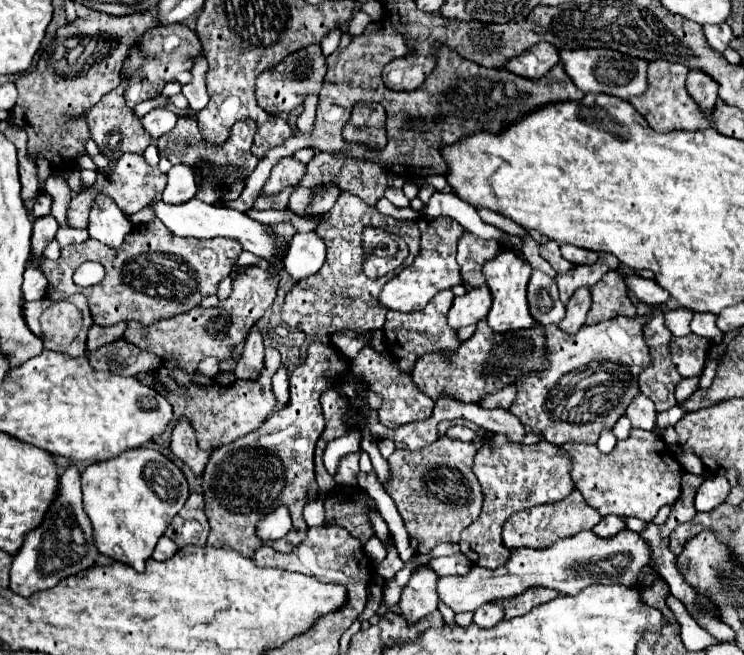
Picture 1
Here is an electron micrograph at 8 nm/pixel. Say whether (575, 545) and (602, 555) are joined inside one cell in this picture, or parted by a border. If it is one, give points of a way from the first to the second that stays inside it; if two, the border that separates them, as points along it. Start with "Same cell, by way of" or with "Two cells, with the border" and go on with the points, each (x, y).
Same cell, by way of (589, 551)

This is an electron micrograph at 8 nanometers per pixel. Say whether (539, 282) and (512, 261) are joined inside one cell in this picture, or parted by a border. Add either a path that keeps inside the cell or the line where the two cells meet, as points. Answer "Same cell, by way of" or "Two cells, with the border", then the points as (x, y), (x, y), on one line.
Two cells, with the border (533, 270), (527, 287), (527, 301), (529, 304), (530, 314), (537, 323)

